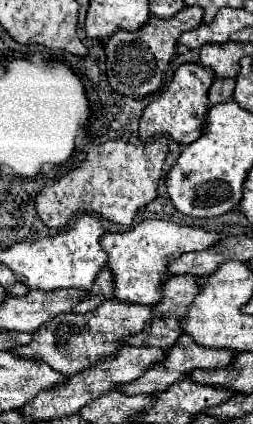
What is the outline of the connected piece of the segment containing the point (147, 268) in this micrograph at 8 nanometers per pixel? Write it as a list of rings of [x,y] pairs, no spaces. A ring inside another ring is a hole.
[[[157,219],[143,221],[125,233],[105,233],[101,237],[101,247],[107,253],[107,269],[111,269],[115,281],[113,297],[123,303],[155,305],[155,301],[159,301],[159,285],[167,281],[165,269],[169,261],[189,251],[203,251],[215,241],[219,241],[219,233]]]

